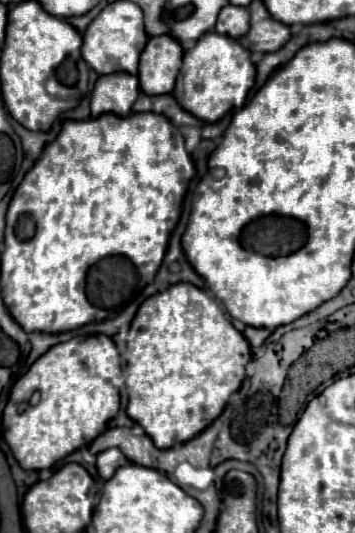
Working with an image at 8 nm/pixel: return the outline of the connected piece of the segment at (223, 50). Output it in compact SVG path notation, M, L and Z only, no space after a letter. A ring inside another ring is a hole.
M208 31L192 49L184 53L184 63L172 95L178 99L178 103L182 103L184 111L190 111L194 117L206 123L214 123L226 113L244 107L248 91L254 85L254 77L256 69L250 61L250 53L234 39Z

